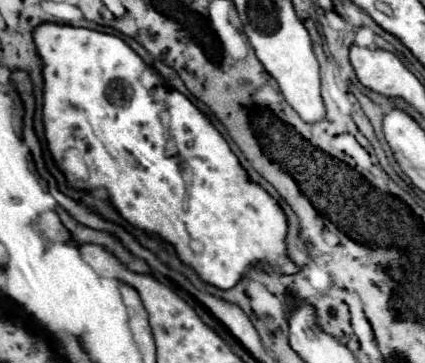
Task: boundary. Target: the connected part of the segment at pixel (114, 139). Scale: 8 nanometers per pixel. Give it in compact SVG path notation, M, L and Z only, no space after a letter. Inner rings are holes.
M40 23L38 27L34 27L32 31L32 41L36 45L36 53L42 61L42 79L44 79L44 89L42 89L42 123L44 123L44 135L48 141L48 151L52 153L54 159L61 159L58 164L70 187L82 191L94 191L98 187L104 187L108 191L110 203L116 207L116 211L136 229L148 233L148 235L160 235L164 241L172 243L176 247L178 257L182 257L182 263L190 265L196 269L196 273L200 275L200 279L208 285L216 285L218 289L232 289L236 287L242 277L246 275L248 269L256 267L262 269L266 273L284 273L284 275L294 275L294 271L298 273L300 267L290 259L288 255L288 243L286 243L286 235L288 235L288 221L286 221L286 213L284 209L278 205L278 201L264 191L258 183L254 183L250 179L250 175L246 173L246 169L240 165L238 157L232 153L230 145L226 143L226 139L220 135L220 131L212 125L212 121L196 107L190 103L190 99L186 95L182 95L180 91L168 87L164 81L152 85L150 89L144 87L140 83L140 73L146 71L146 63L144 59L132 51L124 40L119 36L100 33L100 31L92 31L92 29L78 29L72 25L58 25L58 23ZM74 148L74 158L65 158L68 150ZM190 241L194 241L194 245L198 243L200 251L192 251Z

